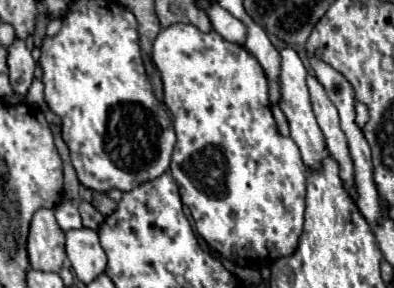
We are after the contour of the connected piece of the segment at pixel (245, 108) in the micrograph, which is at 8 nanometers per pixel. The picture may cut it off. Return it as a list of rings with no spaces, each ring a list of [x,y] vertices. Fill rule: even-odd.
[[[175,23],[167,29],[161,29],[161,33],[157,35],[157,39],[153,43],[151,55],[153,55],[153,61],[159,69],[159,73],[161,73],[163,91],[165,91],[165,105],[173,113],[173,125],[175,125],[175,133],[177,133],[177,145],[175,145],[173,159],[171,159],[171,175],[173,175],[175,183],[179,185],[181,201],[191,209],[197,233],[207,241],[209,247],[219,251],[223,257],[227,257],[229,261],[233,261],[241,267],[249,267],[249,269],[263,269],[263,267],[269,267],[279,257],[291,255],[295,251],[295,245],[297,245],[297,239],[299,239],[301,227],[303,227],[307,167],[301,161],[301,155],[299,155],[295,141],[289,137],[283,137],[275,127],[275,119],[273,119],[271,109],[269,109],[267,79],[263,77],[263,69],[259,69],[259,65],[255,65],[255,61],[251,61],[251,55],[243,47],[221,39],[215,31],[201,33],[193,25],[185,25],[185,23]]]

